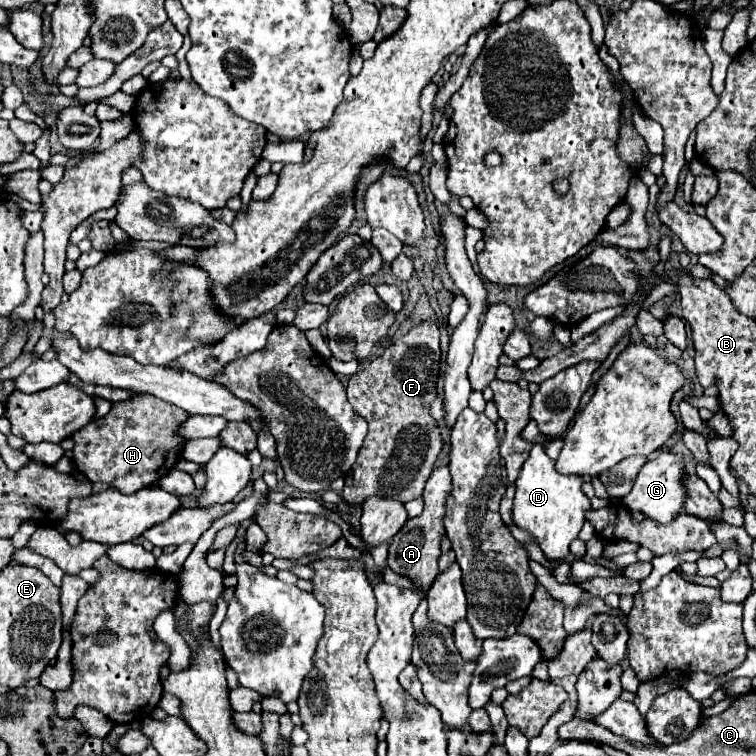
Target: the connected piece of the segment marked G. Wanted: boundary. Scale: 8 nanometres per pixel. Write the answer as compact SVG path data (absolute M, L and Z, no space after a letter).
M659 452L659 456L655 460L649 460L641 468L641 472L635 478L633 490L623 498L623 504L629 510L639 510L649 518L653 518L653 520L657 520L661 524L667 524L683 508L681 476L683 476L683 460L681 460L681 456L677 456L673 452Z

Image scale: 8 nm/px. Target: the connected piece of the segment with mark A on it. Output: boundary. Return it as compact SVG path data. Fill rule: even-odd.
M443 466L435 470L427 480L427 486L423 492L423 500L425 500L423 512L417 518L409 518L405 526L391 538L391 544L389 544L389 558L387 558L389 568L401 576L407 576L423 594L427 594L427 590L431 588L431 582L439 574L439 568L437 568L437 558L441 554L439 540L445 534L443 510L445 510L445 500L449 492L451 492L451 476L447 474L447 466Z

